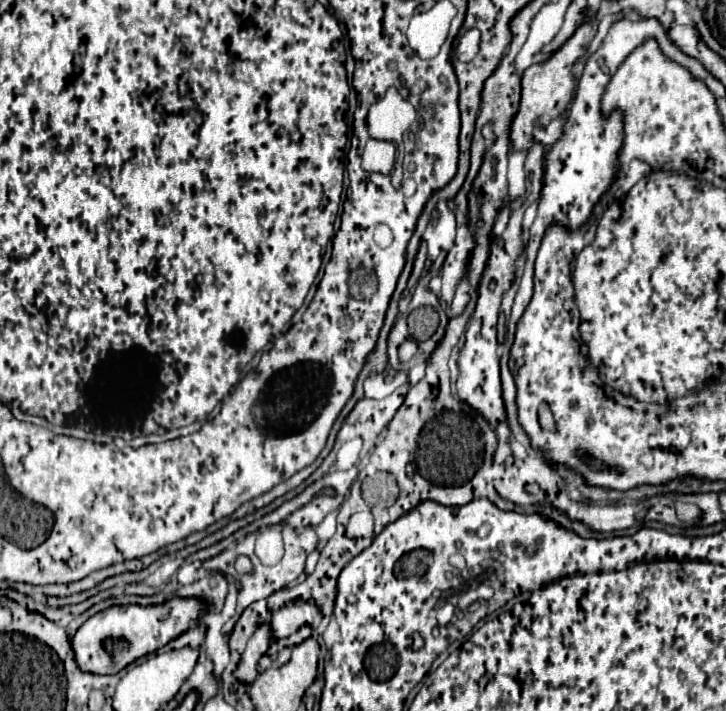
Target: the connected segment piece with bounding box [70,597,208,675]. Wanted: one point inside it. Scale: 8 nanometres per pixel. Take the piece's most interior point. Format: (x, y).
(112, 639)

